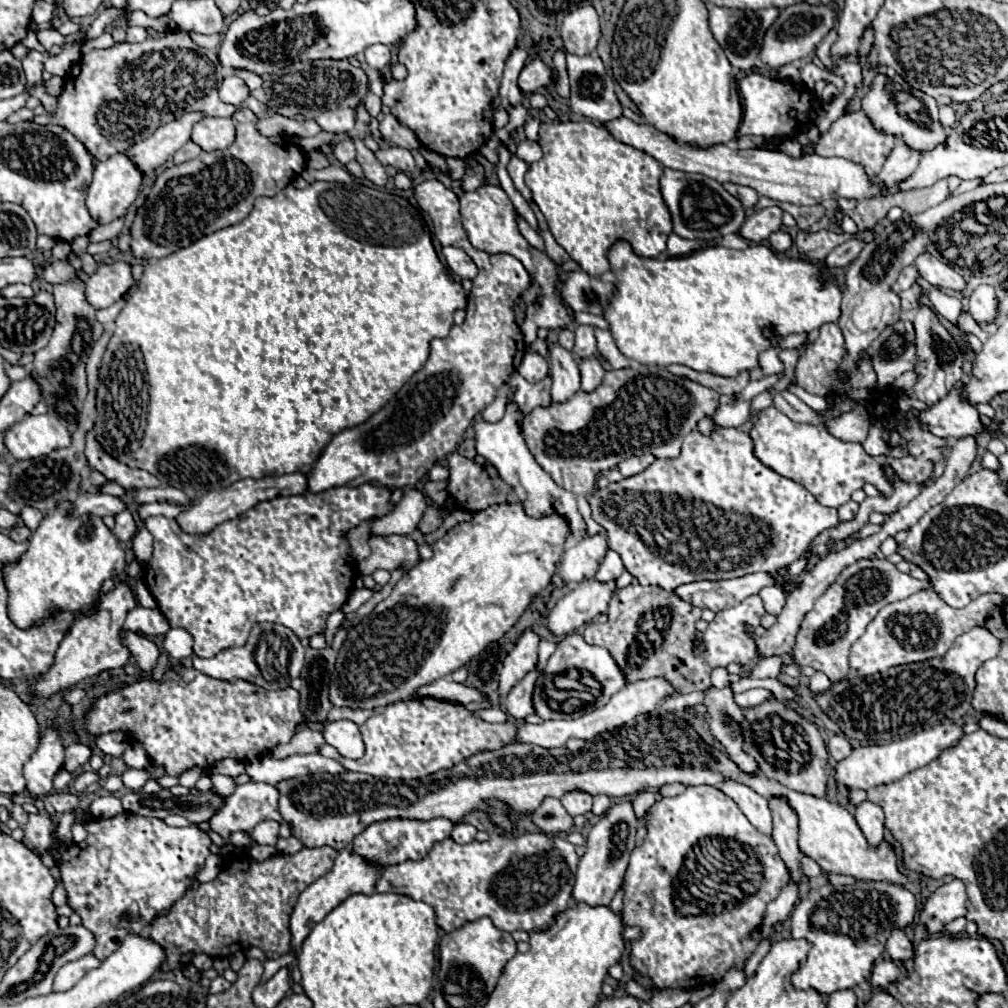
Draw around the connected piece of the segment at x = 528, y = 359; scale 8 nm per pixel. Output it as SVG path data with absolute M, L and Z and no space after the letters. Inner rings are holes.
M527 352L521 366L517 368L517 372L527 382L541 382L549 374L549 362L543 356L535 354L535 352Z

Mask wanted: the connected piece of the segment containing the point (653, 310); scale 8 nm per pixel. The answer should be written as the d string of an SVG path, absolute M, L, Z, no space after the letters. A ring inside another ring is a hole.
M619 240L609 250L609 262L611 262L611 272L617 276L617 294L609 302L607 312L603 316L611 324L611 334L615 338L617 348L627 358L631 358L639 364L657 364L657 366L683 364L683 366L689 366L697 372L711 372L711 374L725 376L725 378L733 378L745 370L759 368L759 354L773 348L781 338L785 338L789 334L807 334L813 328L823 326L825 322L837 322L837 314L839 314L839 306L841 306L841 294L843 294L843 288L837 286L835 280L825 278L813 262L803 260L803 258L779 258L771 248L767 248L763 244L755 244L755 246L749 246L745 250L731 250L725 246L709 246L709 248L701 248L701 250L693 252L691 256L685 256L685 258L661 258L661 260L657 260L657 258L637 256L627 242ZM765 328L771 330L769 338L763 334Z

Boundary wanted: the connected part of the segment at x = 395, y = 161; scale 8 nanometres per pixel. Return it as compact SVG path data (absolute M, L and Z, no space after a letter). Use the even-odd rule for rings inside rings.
M391 146L387 150L377 150L375 152L377 160L383 164L383 166L393 166L405 174L413 172L415 170L415 162L413 162L413 156L409 150L405 148L399 148L399 146Z

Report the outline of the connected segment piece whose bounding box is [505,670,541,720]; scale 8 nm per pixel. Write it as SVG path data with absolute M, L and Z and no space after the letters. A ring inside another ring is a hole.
M533 670L533 672L527 672L523 680L519 680L511 690L509 694L505 696L505 706L507 706L507 712L517 718L517 720L523 720L525 716L533 714L533 704L531 704L531 694L533 694L533 686L535 686L535 680L539 678L539 670Z

